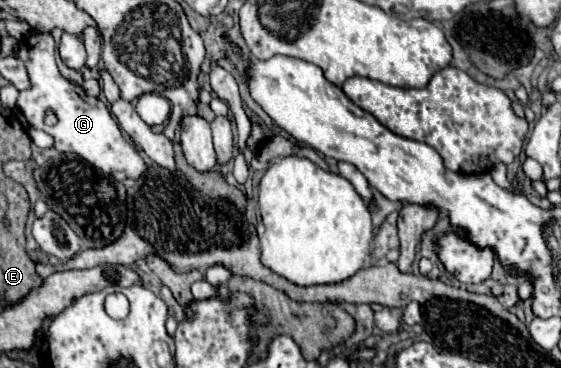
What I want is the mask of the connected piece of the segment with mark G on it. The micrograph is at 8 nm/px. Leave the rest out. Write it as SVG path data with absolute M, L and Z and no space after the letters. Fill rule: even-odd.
M30 32L20 44L18 44L18 52L16 56L24 62L28 76L30 76L30 88L22 90L18 96L18 108L20 112L26 116L26 120L30 122L32 128L44 130L54 138L54 148L58 152L74 152L80 158L88 160L94 168L100 168L102 172L108 172L112 176L118 176L120 180L124 178L132 178L138 180L148 166L144 164L142 156L138 154L138 150L134 148L134 144L122 136L120 126L116 122L116 118L108 112L106 104L100 98L90 98L82 86L68 82L56 66L54 60L54 40L50 34L42 34L42 32ZM52 110L56 114L56 124L48 126L44 122L46 112Z

